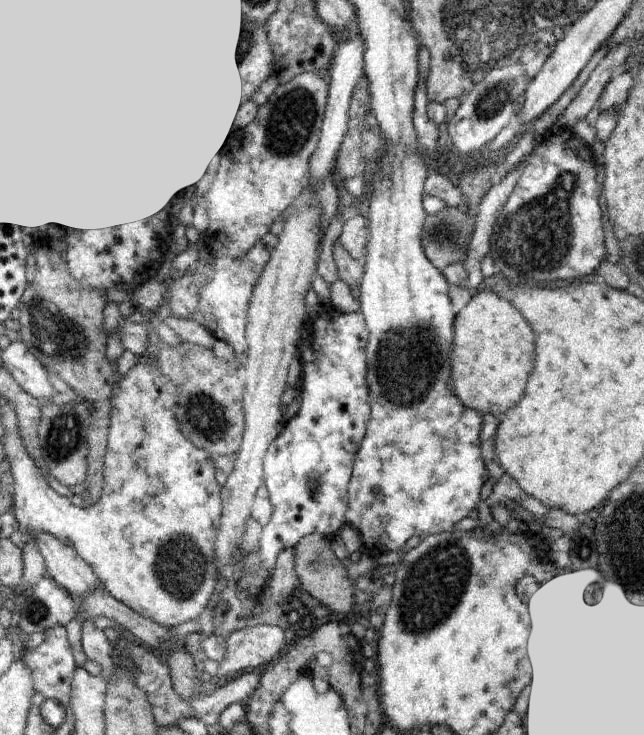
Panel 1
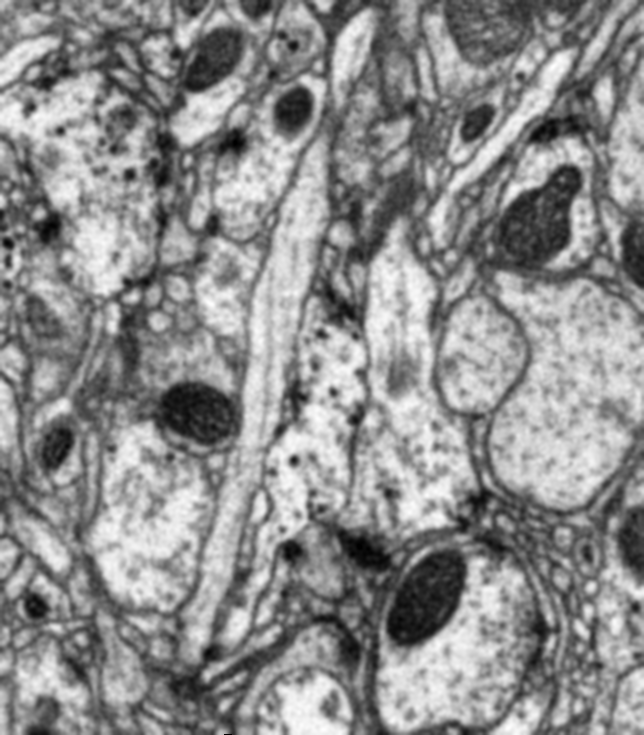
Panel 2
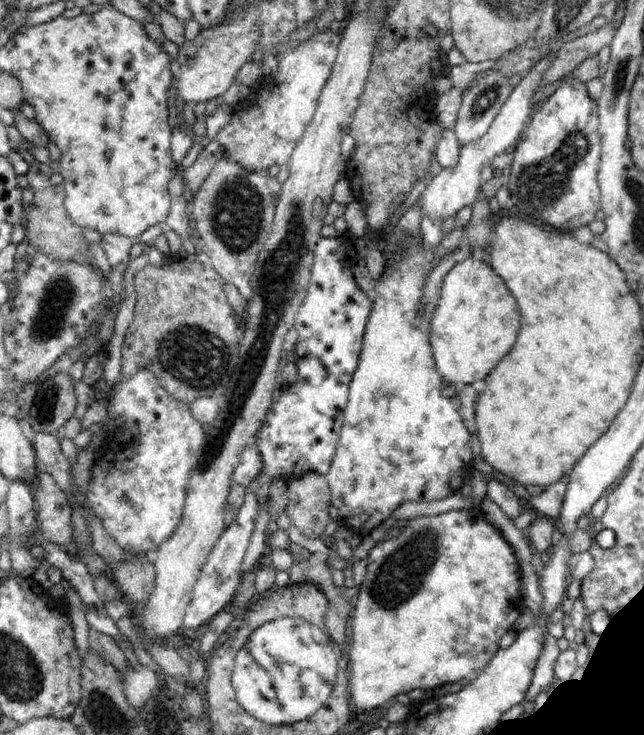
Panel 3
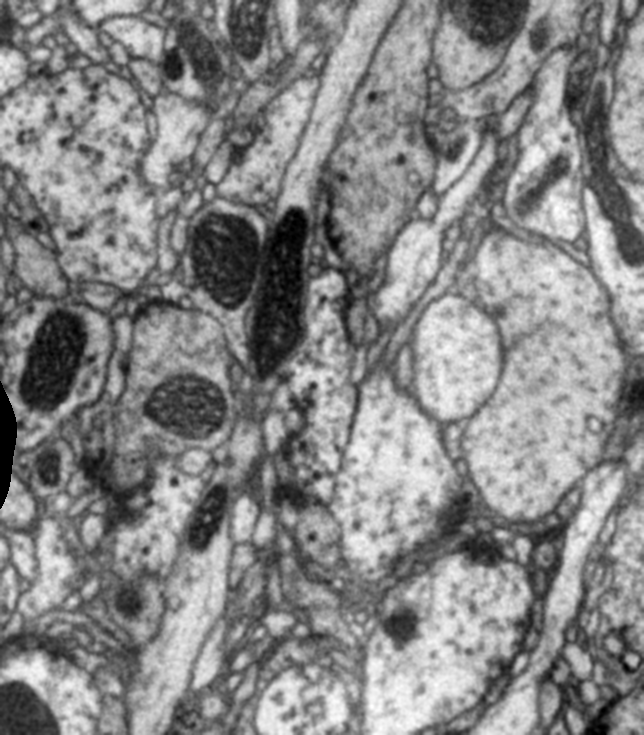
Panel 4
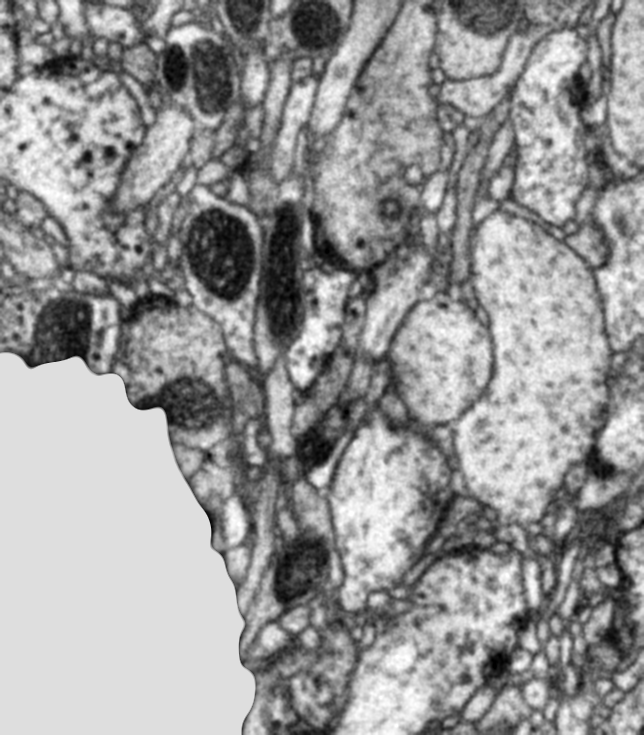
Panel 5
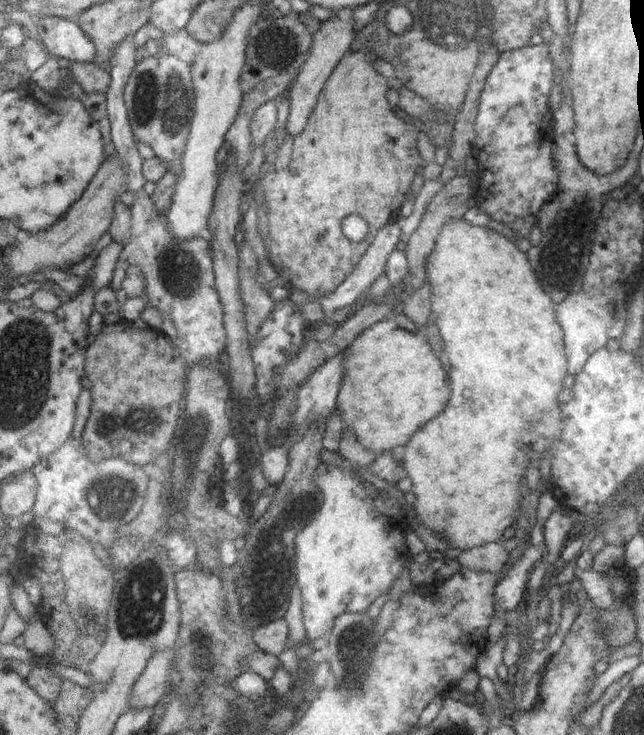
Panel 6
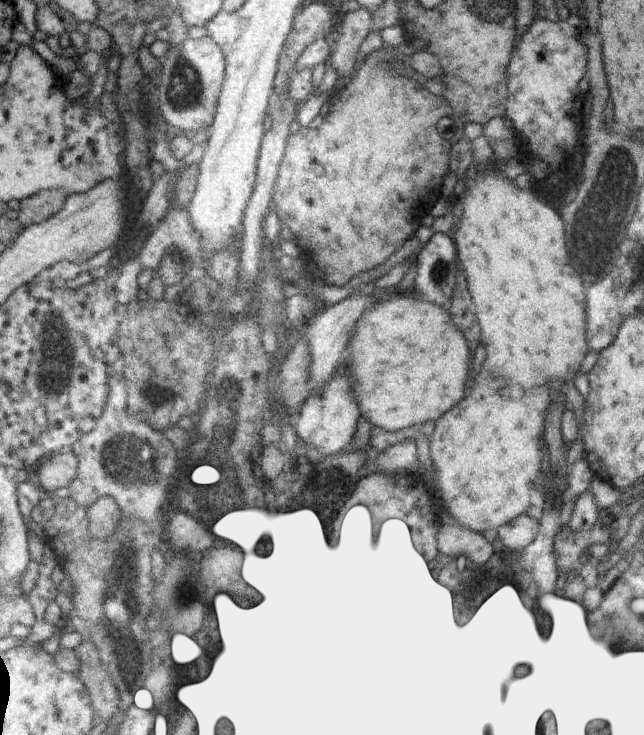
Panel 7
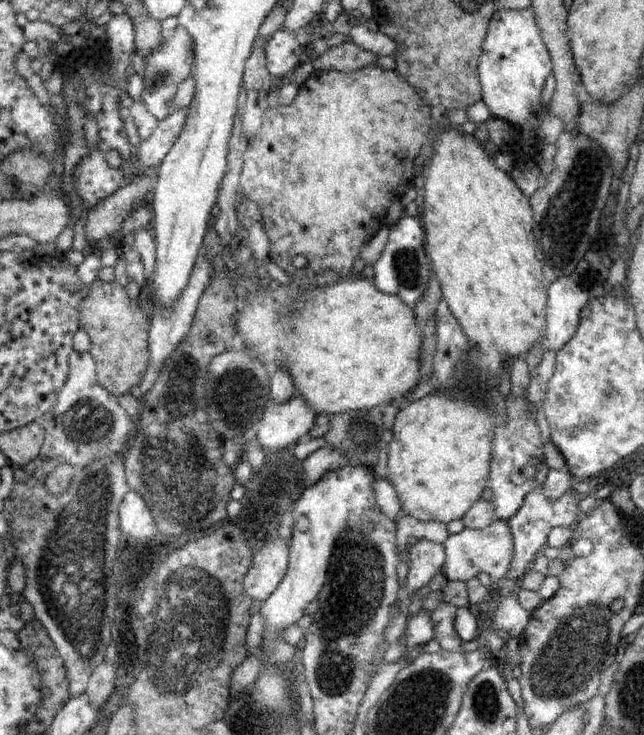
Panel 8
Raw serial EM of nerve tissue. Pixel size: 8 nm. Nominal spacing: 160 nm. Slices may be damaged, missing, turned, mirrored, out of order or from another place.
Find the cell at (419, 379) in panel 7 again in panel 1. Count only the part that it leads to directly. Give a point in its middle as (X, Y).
(493, 351)

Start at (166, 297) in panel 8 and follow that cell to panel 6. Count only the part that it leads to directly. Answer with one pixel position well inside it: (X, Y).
(217, 67)

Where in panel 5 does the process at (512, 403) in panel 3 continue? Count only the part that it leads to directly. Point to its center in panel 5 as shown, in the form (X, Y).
(550, 397)

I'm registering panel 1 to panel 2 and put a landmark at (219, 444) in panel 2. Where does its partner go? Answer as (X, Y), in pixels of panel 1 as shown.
(219, 444)

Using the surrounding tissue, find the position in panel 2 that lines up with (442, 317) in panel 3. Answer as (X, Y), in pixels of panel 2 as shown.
(438, 353)

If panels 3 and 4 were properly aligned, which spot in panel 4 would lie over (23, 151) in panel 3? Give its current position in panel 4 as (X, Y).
(9, 214)

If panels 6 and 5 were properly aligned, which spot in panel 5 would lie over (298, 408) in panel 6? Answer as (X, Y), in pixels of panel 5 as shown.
(334, 385)

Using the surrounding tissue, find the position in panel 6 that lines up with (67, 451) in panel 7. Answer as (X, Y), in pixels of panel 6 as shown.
(31, 474)

